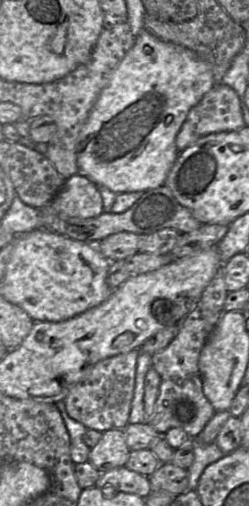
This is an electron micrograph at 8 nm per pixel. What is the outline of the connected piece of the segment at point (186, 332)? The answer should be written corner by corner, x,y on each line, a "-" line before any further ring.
197,304
181,321
179,332
171,343
152,355
152,367
160,375
161,382
150,425
159,434
165,434
172,428
181,428
191,438
197,438
215,415
215,409
203,393
198,361
223,312
225,311
213,312
203,309
203,306

